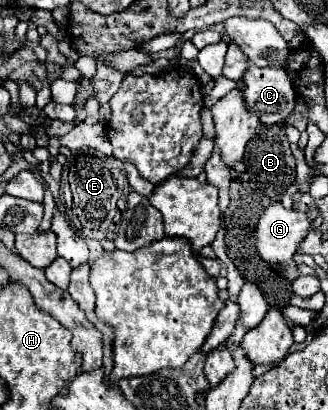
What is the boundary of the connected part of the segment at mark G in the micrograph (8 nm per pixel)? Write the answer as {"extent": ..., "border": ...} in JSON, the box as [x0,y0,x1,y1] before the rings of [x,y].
{"extent":[252,199,310,263],"border":[[[272,199],[272,203],[258,219],[252,235],[258,255],[268,263],[290,261],[296,253],[298,241],[302,241],[308,227],[310,219],[306,217],[306,213],[286,209],[280,201]]]}

